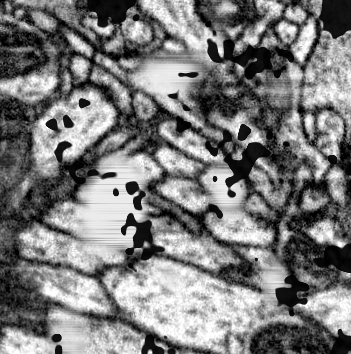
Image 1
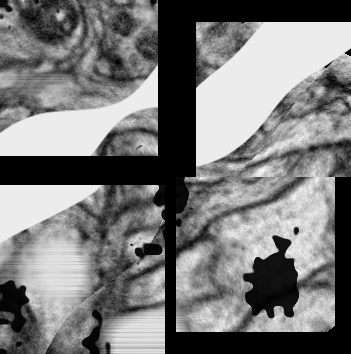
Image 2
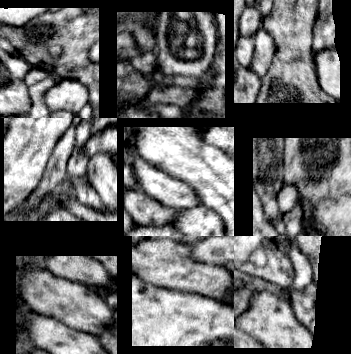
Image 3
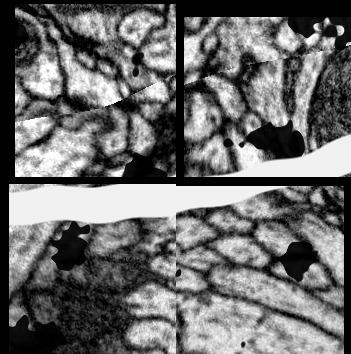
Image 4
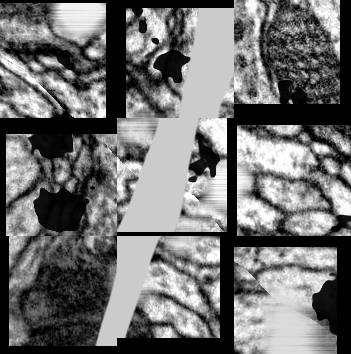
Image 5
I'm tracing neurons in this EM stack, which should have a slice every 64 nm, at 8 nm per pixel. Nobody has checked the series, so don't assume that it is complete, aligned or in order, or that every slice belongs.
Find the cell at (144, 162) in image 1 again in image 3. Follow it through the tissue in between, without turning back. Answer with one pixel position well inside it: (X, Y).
(105, 175)

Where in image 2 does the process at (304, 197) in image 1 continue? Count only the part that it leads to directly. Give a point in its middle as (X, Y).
(338, 106)

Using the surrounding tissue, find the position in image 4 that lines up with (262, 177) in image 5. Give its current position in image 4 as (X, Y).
(271, 227)

